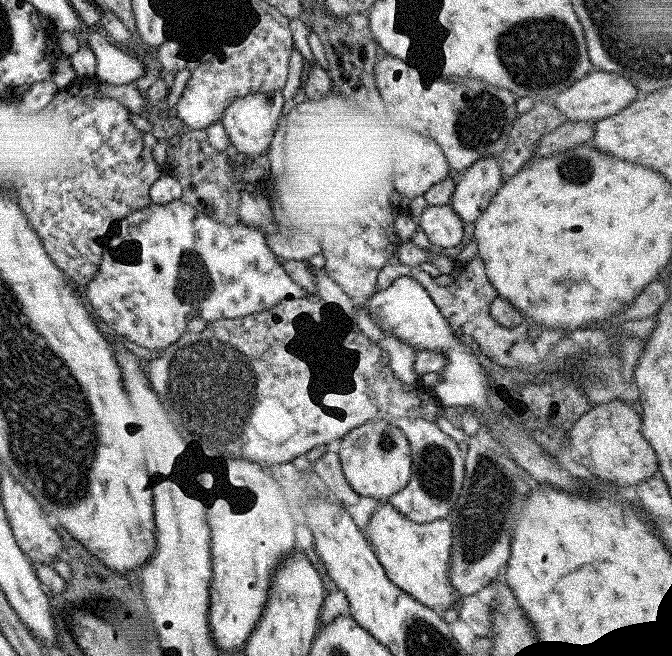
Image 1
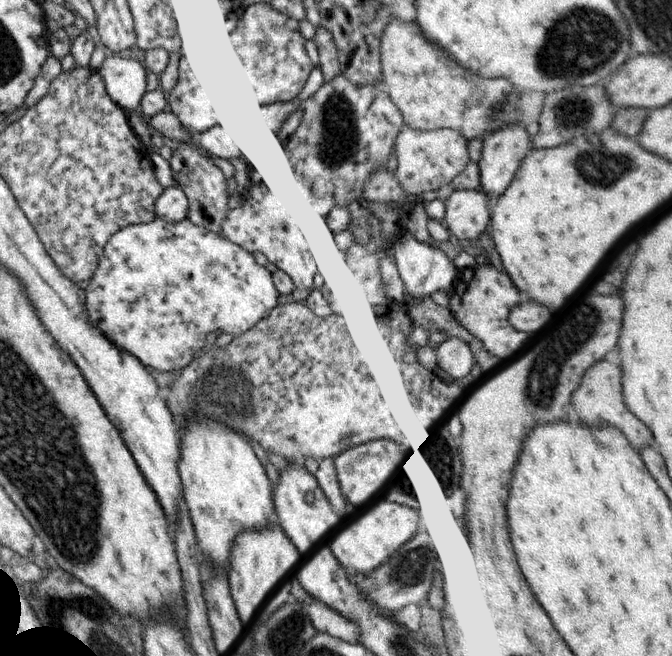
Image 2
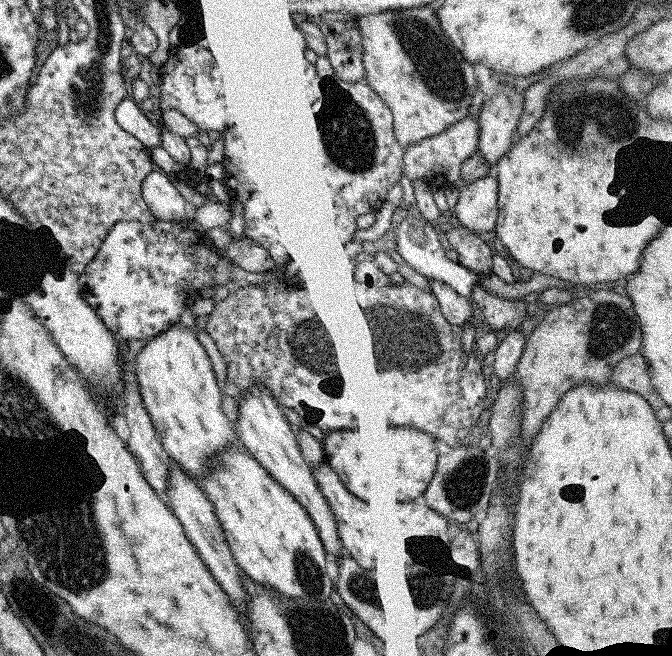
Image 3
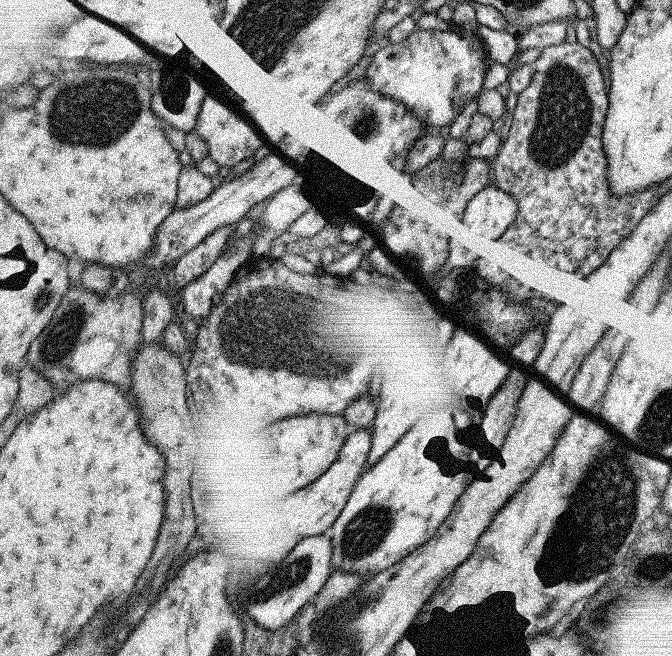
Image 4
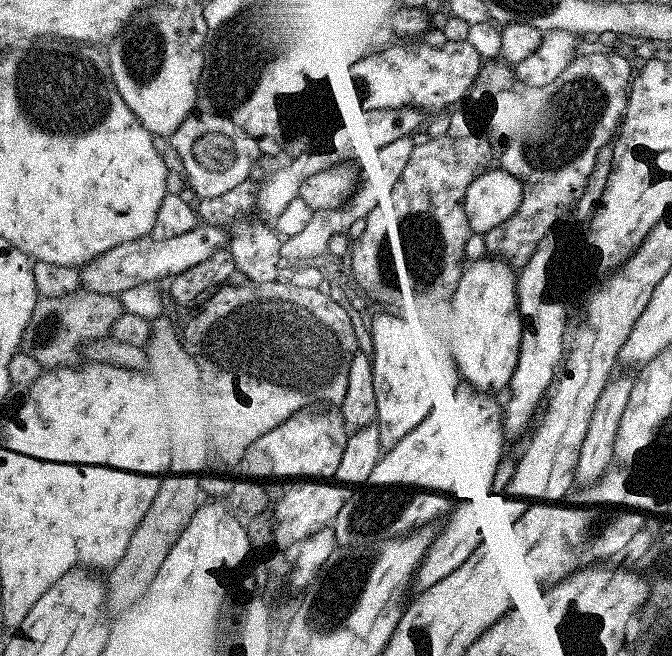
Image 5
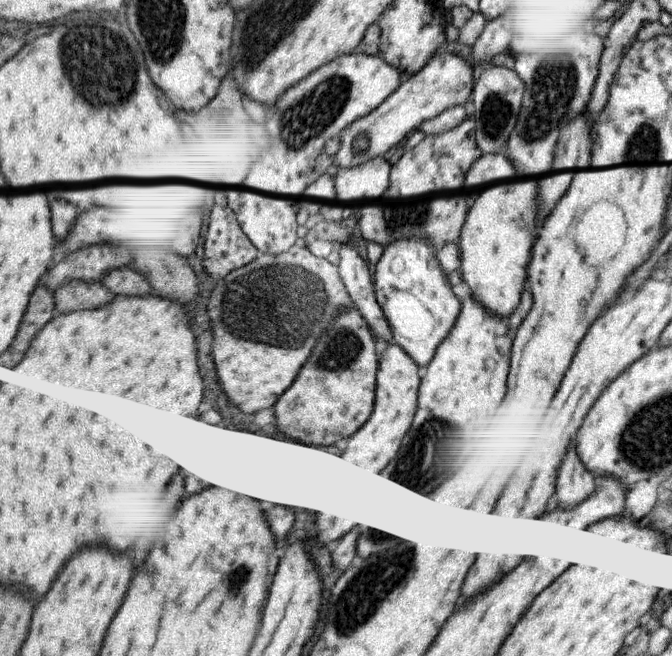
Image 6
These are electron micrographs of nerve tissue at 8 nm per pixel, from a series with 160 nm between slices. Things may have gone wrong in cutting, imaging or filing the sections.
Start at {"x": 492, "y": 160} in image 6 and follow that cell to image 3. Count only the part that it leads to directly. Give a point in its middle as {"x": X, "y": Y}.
{"x": 160, "y": 198}

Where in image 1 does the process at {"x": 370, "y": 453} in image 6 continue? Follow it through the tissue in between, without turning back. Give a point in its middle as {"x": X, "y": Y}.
{"x": 414, "y": 556}

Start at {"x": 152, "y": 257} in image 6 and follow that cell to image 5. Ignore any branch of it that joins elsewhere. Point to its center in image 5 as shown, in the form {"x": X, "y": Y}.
{"x": 178, "y": 371}

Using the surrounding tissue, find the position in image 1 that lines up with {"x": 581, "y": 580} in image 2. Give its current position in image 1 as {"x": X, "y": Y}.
{"x": 576, "y": 574}

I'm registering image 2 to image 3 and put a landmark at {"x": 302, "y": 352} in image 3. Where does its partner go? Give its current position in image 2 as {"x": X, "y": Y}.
{"x": 314, "y": 374}

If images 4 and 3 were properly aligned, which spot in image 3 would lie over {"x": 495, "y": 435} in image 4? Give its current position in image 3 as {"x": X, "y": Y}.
{"x": 151, "y": 431}

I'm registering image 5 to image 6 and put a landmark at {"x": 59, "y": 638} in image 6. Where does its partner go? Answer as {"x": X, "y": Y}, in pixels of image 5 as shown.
{"x": 73, "y": 602}

